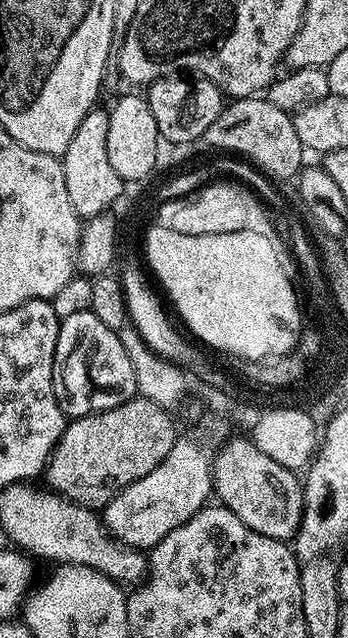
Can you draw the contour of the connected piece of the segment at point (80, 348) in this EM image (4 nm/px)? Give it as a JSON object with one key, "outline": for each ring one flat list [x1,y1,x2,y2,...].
{"outline":[[90,311,71,314,71,318,61,321,59,338,55,342,53,385,55,398,69,418,123,406,123,402,139,392,135,366,131,366,123,342,119,342,114,329,103,326]]}

